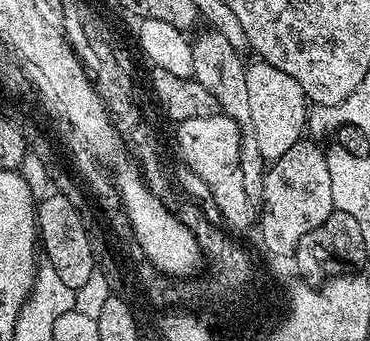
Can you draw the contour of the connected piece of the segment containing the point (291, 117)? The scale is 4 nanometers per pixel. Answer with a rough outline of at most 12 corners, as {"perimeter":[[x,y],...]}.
{"perimeter":[[261,61],[246,69],[250,129],[273,161],[303,138],[308,100]]}

